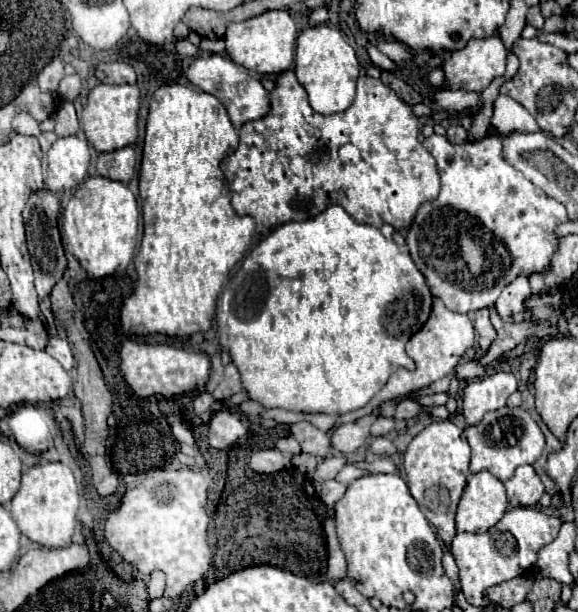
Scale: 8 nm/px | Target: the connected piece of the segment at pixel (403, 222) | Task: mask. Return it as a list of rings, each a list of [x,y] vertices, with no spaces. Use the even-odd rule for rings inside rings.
[[[286,70],[278,76],[270,92],[270,112],[240,128],[240,146],[232,156],[220,162],[220,168],[230,184],[234,210],[242,216],[252,216],[260,234],[268,234],[290,220],[308,220],[332,204],[340,204],[356,222],[378,228],[390,224],[402,230],[412,224],[418,206],[434,200],[440,190],[438,168],[434,166],[432,154],[418,142],[418,132],[418,116],[414,116],[412,108],[400,100],[392,88],[382,84],[382,80],[360,76],[352,106],[340,114],[324,116],[310,108],[308,94],[296,80],[294,70]],[[344,144],[360,148],[362,160],[358,164],[344,164],[338,158],[338,148]]]

